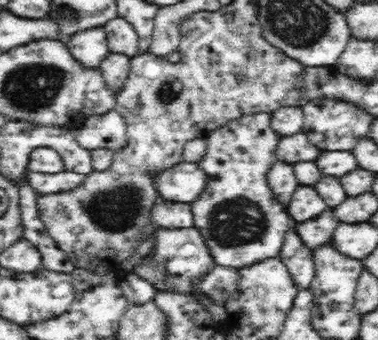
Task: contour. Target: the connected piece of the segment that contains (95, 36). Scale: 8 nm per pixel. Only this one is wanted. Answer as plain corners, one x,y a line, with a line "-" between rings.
103,26
78,30
65,43
73,57
86,69
101,67
102,60
111,52

